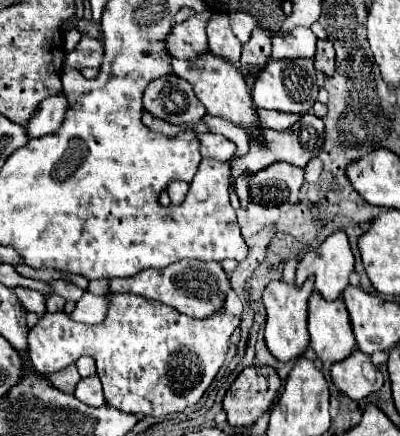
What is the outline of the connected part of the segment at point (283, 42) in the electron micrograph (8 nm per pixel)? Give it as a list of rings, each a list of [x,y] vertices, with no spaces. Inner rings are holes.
[[[295,29],[293,33],[287,33],[281,37],[281,33],[273,35],[273,53],[269,61],[279,59],[299,59],[299,57],[315,57],[315,45],[317,35],[311,29]]]

